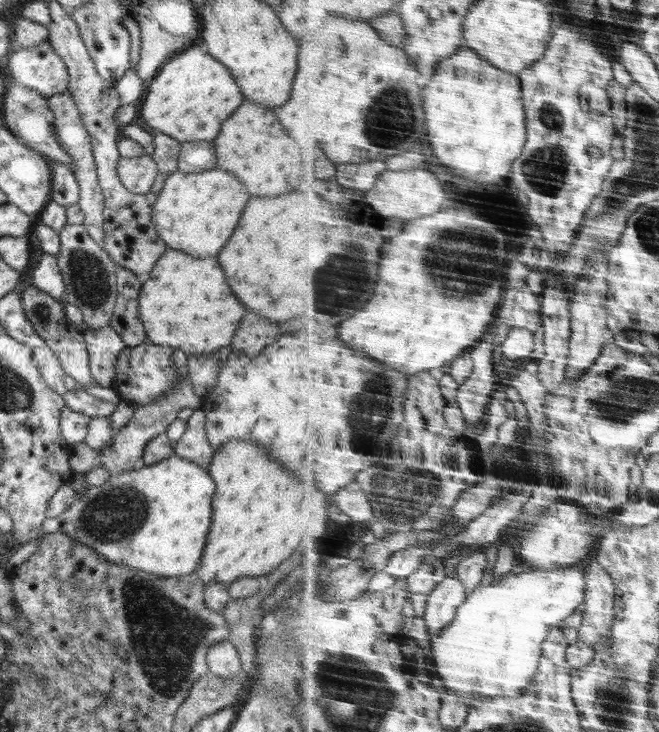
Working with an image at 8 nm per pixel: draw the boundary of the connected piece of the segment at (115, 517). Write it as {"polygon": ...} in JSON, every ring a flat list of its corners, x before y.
{"polygon":[[172,454,156,464,145,464,139,470,132,469,119,475,111,475,104,484,86,488,61,516,47,517,41,526,41,534,62,531,93,548,108,562,123,564,150,574,166,578,189,575,201,565,211,525,211,502,215,490,214,479,206,469]]}

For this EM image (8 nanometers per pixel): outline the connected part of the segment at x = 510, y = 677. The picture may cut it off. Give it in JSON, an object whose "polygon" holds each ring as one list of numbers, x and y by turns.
{"polygon":[[583,564,549,571,534,571,526,569,524,573,508,573,501,579,495,579,487,586,478,585,475,589,470,591,469,597,463,602,464,606,458,611,458,618,456,618,455,622,452,622,452,626,446,628,438,638,431,640,431,652,433,653,431,660,436,665,439,677,444,682,444,688,455,690,457,694,463,698,466,704,474,704,476,700,480,700,480,698,486,696,486,694,492,696,492,698,496,698,496,696,512,696,512,698,520,698,520,696,524,696,524,692,527,691,527,688,533,686,534,679,536,679,536,675,538,675,538,671,541,669,541,660,546,639,549,638,549,634,552,633,553,628,563,626,565,621,578,611,578,606,582,606,582,604,585,603,586,591,587,574]]}

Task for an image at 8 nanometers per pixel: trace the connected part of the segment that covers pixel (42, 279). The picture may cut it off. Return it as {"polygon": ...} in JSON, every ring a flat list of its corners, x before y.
{"polygon":[[44,253,41,257,40,262,36,264,36,268,31,270,33,285,52,298,61,301,66,292,57,258,48,253]]}

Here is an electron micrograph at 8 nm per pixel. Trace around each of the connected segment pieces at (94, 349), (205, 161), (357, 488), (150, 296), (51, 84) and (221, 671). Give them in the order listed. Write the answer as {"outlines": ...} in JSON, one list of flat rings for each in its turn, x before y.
{"outlines":[[[108,324,96,330,83,331,89,354,89,367,96,384,111,387,117,354,127,346,119,334]],[[212,141,186,142,180,146,177,171,184,174,200,173,217,168,216,148]],[[357,480,336,493,333,501,355,522,366,523,376,519,369,495]],[[171,248,166,249,150,276,142,283,137,301,137,313,150,342,169,349,181,349,186,355,209,354,230,345,240,318,246,314,246,308,234,298,232,290,228,288,224,272,216,258,192,259,185,252]],[[48,38,38,46,22,48,10,54,5,71,14,77,16,84,25,86,48,97,68,91,70,75,66,63,56,54]],[[228,640,210,646,207,652,209,672,221,678,234,678,242,672,238,652]]]}

